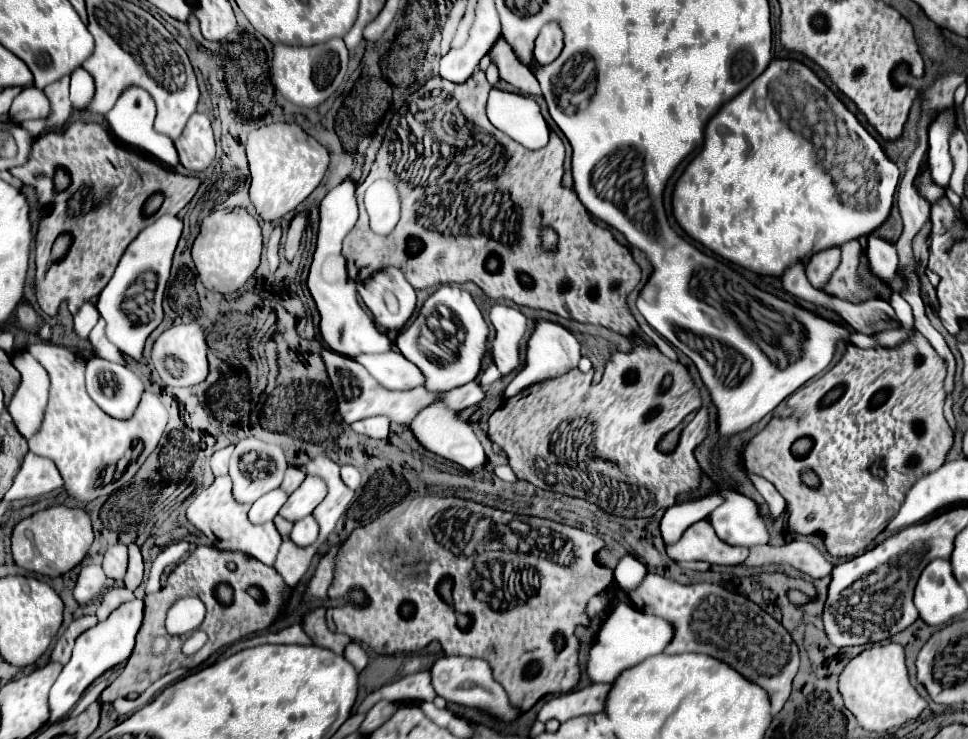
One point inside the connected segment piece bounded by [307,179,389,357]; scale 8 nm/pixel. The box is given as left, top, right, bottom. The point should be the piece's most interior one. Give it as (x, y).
(347, 329)

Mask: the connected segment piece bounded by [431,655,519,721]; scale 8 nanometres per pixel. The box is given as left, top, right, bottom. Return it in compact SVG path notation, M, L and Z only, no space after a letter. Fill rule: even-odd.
M447 655L439 657L431 665L431 681L433 681L437 695L441 695L447 701L467 705L467 707L479 707L503 721L513 721L519 715L519 711L509 705L509 699L507 699L507 693L503 691L503 687L491 677L491 667L483 659L447 657Z

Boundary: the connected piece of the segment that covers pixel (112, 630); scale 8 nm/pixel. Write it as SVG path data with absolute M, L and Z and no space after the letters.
M133 599L129 603L123 603L119 609L115 609L103 623L97 623L95 627L91 627L89 631L79 635L79 639L75 641L71 661L63 667L61 675L57 677L57 681L49 693L49 707L51 707L51 719L49 721L51 723L63 719L75 707L75 703L79 701L83 691L97 677L101 677L109 669L115 669L121 663L127 663L127 659L133 651L133 645L135 645L135 635L141 627L141 619L143 619L143 601Z

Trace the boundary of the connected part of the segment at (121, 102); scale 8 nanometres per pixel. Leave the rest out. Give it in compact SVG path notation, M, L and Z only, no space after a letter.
M129 87L129 89L125 89L125 93L121 93L115 107L109 111L109 125L121 141L151 153L155 159L159 159L161 163L165 163L169 167L175 167L175 165L179 165L175 143L171 137L165 137L163 133L157 133L153 129L155 115L157 115L157 107L155 107L153 97L149 97L149 93L145 93L145 89L141 89L141 87Z

